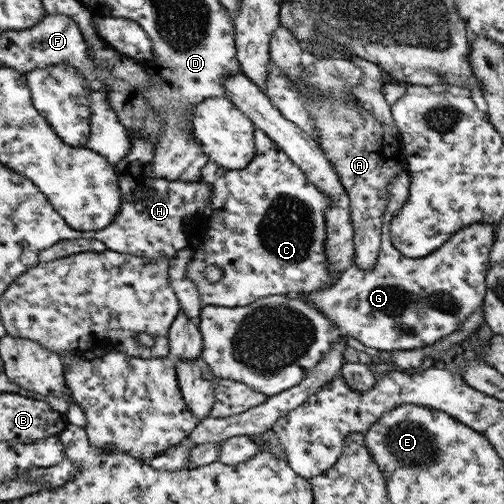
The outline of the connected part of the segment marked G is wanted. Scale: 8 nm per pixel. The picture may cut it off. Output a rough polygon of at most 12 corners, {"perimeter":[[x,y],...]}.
{"perimeter":[[412,174],[390,183],[381,250],[302,295],[380,351],[439,342],[486,298],[492,224],[418,259],[391,220]]}

